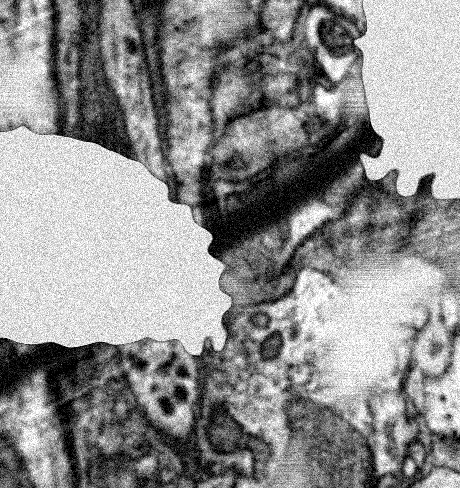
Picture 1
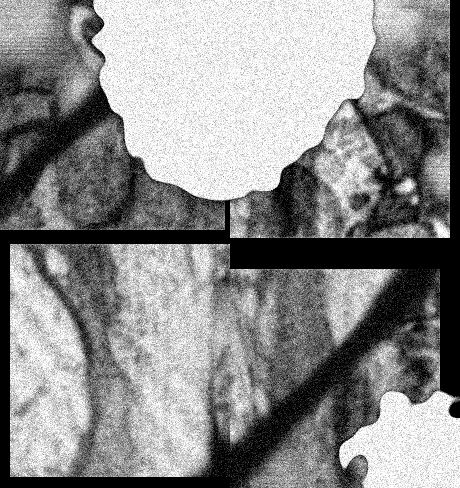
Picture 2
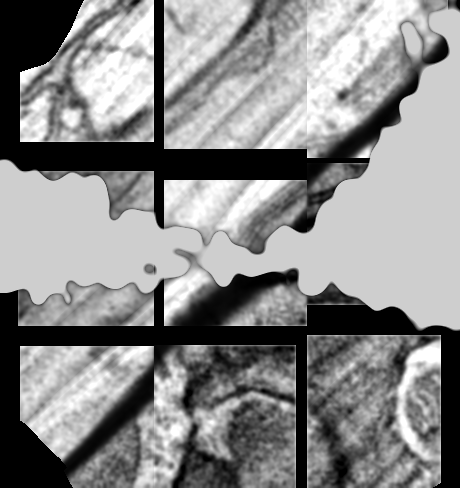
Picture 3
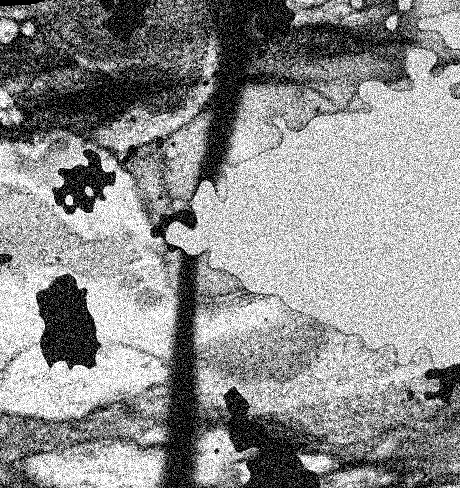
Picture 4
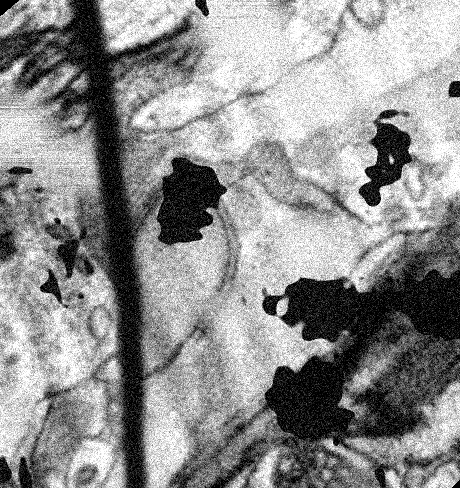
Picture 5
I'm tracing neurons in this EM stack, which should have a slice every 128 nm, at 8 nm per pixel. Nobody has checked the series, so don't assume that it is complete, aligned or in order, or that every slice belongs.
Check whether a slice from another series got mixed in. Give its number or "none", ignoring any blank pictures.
none

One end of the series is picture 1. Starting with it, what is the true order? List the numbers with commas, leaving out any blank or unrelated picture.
1, 2, 3, 4, 5

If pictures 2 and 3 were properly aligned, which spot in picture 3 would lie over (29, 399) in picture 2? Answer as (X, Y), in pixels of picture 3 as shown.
(181, 12)

